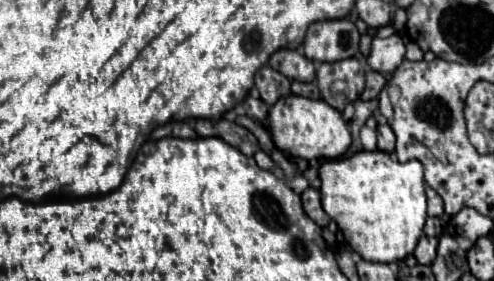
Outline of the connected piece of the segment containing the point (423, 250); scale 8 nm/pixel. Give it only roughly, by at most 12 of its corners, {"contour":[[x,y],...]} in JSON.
{"contour":[[421,235],[413,255],[417,263],[431,265],[435,247]]}

